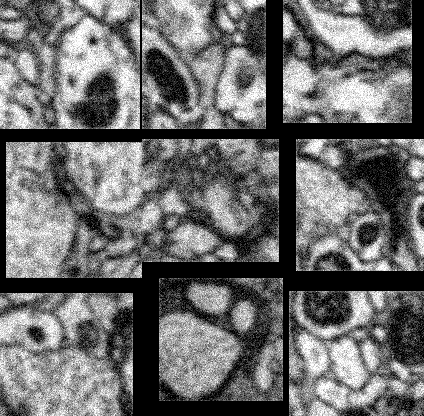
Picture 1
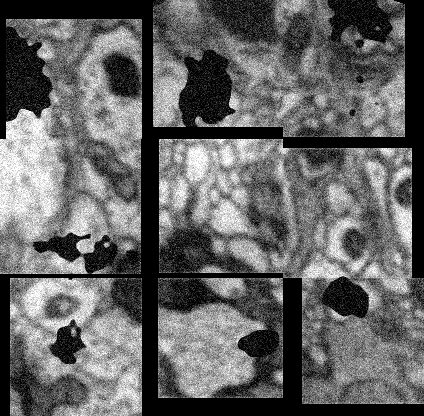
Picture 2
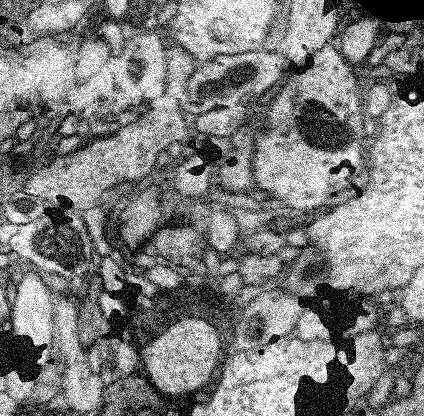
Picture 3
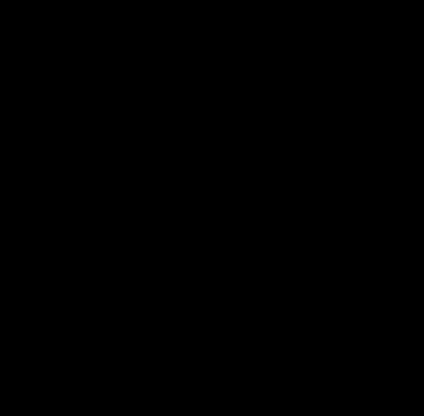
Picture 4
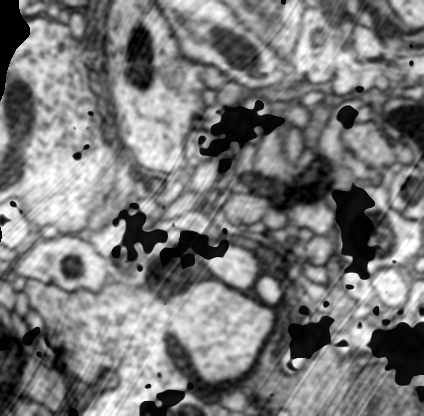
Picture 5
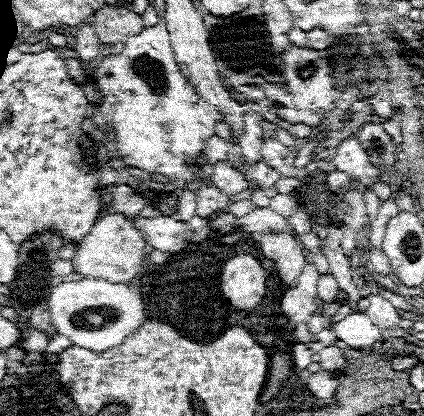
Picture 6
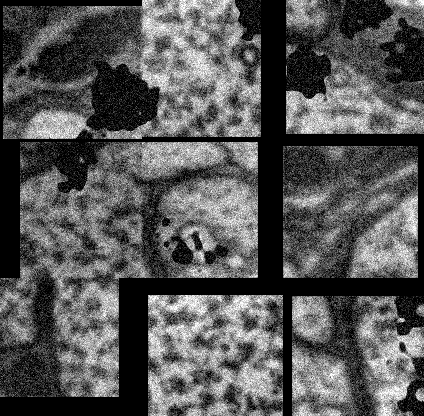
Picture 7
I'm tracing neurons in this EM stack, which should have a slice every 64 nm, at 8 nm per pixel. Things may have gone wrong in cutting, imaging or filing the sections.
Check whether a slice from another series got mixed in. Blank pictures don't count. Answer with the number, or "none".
7

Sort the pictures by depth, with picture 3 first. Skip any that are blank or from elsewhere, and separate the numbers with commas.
3, 1, 5, 2, 6

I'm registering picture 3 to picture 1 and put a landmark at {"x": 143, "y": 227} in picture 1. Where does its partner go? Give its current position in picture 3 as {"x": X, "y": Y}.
{"x": 221, "y": 237}

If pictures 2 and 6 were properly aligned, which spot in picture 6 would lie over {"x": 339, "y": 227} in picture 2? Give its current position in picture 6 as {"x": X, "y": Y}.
{"x": 398, "y": 224}

